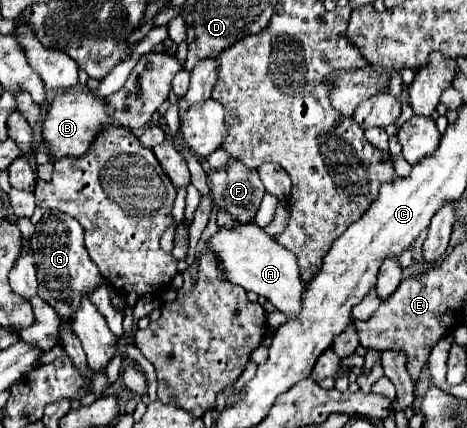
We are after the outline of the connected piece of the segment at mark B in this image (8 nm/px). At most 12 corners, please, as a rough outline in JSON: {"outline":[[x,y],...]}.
{"outline":[[62,90],[42,138],[50,162],[84,156],[104,122],[104,100]]}

